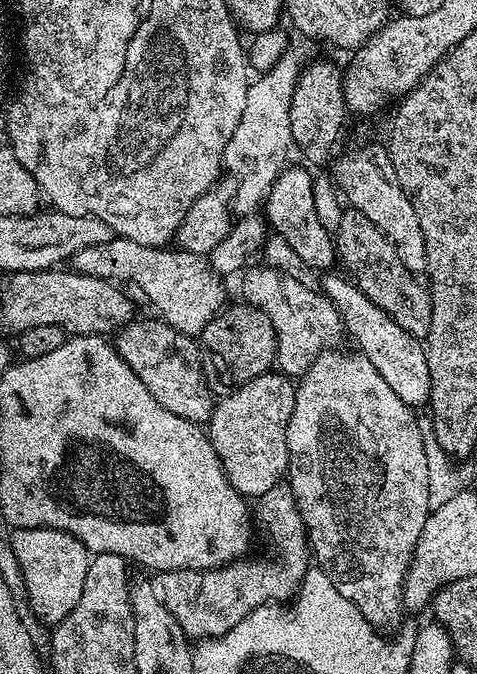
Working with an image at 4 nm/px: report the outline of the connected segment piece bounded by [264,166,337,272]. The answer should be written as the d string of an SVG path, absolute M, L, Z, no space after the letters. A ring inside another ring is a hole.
M285 167L278 179L272 184L272 188L268 192L268 197L264 203L265 221L278 236L283 238L288 246L293 247L297 251L298 258L302 259L302 262L306 262L308 266L317 272L329 271L331 269L329 267L332 264L335 265L337 259L333 235L329 228L327 230L318 212L316 196L314 194L314 182L311 176L302 168L292 167Z

